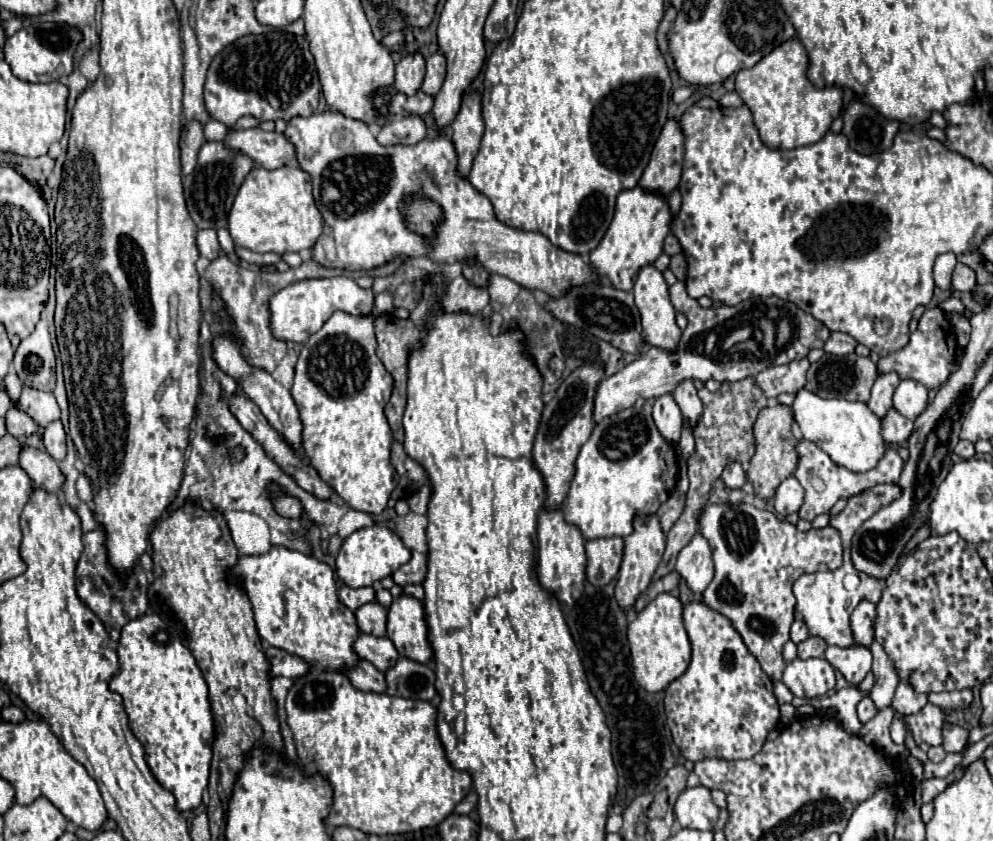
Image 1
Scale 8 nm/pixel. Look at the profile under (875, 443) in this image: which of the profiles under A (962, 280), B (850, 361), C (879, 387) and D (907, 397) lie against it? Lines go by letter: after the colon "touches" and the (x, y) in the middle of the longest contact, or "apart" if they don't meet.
A: apart
B: touches (833, 397)
C: touches (872, 411)
D: apart

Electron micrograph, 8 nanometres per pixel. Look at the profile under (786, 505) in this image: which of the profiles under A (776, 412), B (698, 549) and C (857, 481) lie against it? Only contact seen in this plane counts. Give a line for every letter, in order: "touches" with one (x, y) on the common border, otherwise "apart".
A: touches (779, 485)
B: apart
C: touches (803, 491)

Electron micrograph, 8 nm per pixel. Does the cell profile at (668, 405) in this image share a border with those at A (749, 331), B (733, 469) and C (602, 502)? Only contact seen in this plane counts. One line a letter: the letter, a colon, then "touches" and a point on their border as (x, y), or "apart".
A: touches (663, 395)
B: apart
C: touches (658, 430)

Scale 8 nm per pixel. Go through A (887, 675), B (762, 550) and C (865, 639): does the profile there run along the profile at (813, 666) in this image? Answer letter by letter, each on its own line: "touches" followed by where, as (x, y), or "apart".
A: apart
B: touches (783, 671)
C: apart

